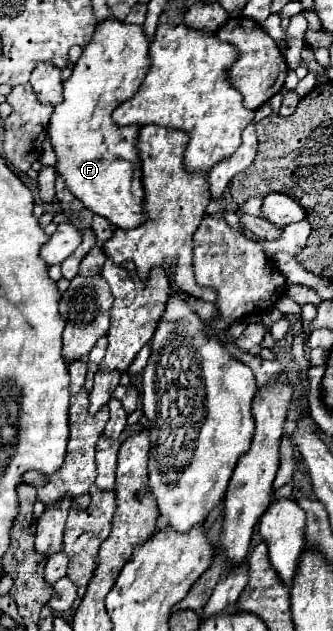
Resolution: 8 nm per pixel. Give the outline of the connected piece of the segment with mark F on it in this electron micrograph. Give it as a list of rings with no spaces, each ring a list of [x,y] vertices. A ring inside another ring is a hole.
[[[114,16],[102,20],[96,26],[96,32],[88,46],[84,46],[82,56],[74,64],[74,70],[68,80],[64,80],[64,102],[54,106],[54,112],[50,116],[48,136],[52,142],[52,148],[58,156],[56,172],[64,176],[68,188],[72,194],[94,214],[104,216],[114,228],[132,230],[140,224],[144,224],[144,186],[140,176],[140,154],[136,148],[136,140],[140,136],[140,128],[116,128],[116,122],[112,120],[112,112],[122,104],[124,100],[132,98],[144,76],[150,68],[150,40],[144,34],[144,26],[140,24],[124,24],[116,20]]]

